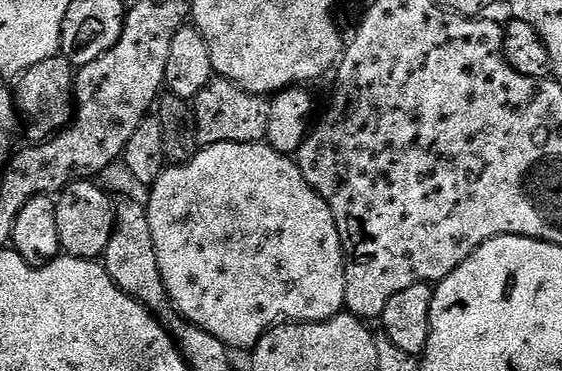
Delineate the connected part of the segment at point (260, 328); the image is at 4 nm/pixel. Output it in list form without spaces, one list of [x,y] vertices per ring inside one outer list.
[[[266,141],[253,143],[215,143],[212,146],[202,147],[202,149],[196,153],[195,157],[187,162],[168,165],[160,178],[149,187],[148,194],[151,195],[149,195],[148,198],[145,198],[145,205],[147,208],[147,215],[149,216],[149,232],[153,232],[153,248],[157,248],[157,268],[161,268],[161,280],[165,280],[165,288],[171,297],[171,305],[174,306],[188,322],[193,323],[194,326],[199,326],[209,336],[221,340],[232,351],[250,351],[259,343],[261,336],[266,334],[273,326],[285,326],[288,322],[328,322],[330,318],[335,318],[338,314],[344,313],[347,301],[345,300],[345,268],[343,267],[345,259],[343,256],[343,241],[337,232],[337,224],[333,220],[333,212],[329,208],[329,204],[305,180],[305,176],[299,171],[299,163],[294,157],[286,154],[279,154],[272,146],[267,145]]]

